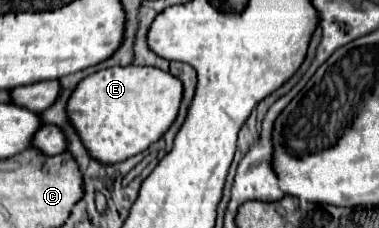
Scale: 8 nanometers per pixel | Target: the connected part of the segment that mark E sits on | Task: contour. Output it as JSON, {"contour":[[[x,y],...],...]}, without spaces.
{"contour":[[[110,67],[82,79],[68,101],[68,117],[100,163],[120,163],[146,151],[174,123],[184,97],[182,81],[156,67]]]}

